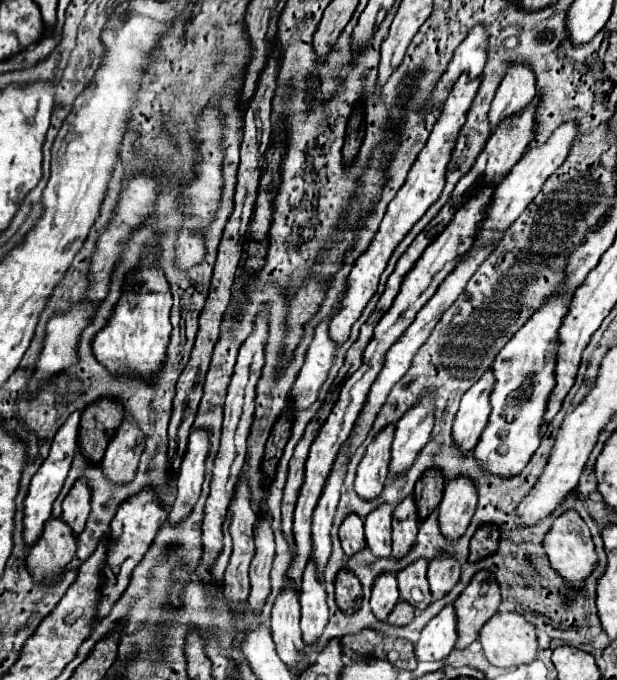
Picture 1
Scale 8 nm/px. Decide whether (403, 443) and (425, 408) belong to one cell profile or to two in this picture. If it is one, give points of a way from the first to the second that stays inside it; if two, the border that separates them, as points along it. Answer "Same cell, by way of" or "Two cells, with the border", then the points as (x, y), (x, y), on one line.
Same cell, by way of (402, 440)

